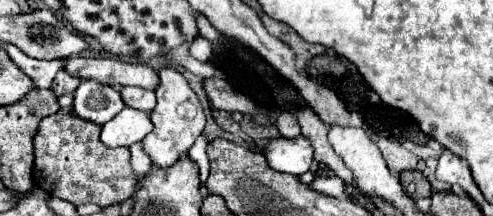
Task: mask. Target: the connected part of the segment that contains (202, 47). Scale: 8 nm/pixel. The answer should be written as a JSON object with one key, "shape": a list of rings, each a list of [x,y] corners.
{"shape":[[[198,36],[197,40],[191,44],[191,54],[201,62],[207,62],[213,57],[213,46],[205,38]]]}

